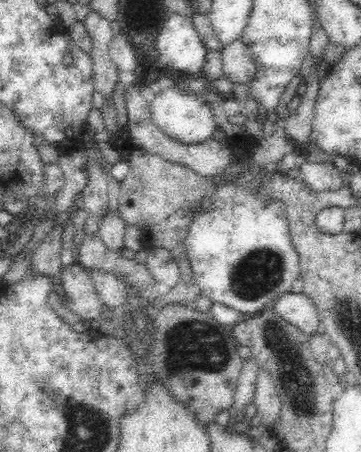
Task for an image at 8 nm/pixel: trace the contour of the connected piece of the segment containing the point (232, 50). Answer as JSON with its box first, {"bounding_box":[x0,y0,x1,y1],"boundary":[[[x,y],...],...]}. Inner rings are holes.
{"bounding_box":[222,38,256,84],"boundary":[[[235,38],[231,44],[227,44],[222,50],[223,76],[231,82],[248,84],[255,76],[256,63],[253,59],[251,49],[241,42],[240,38]]]}

